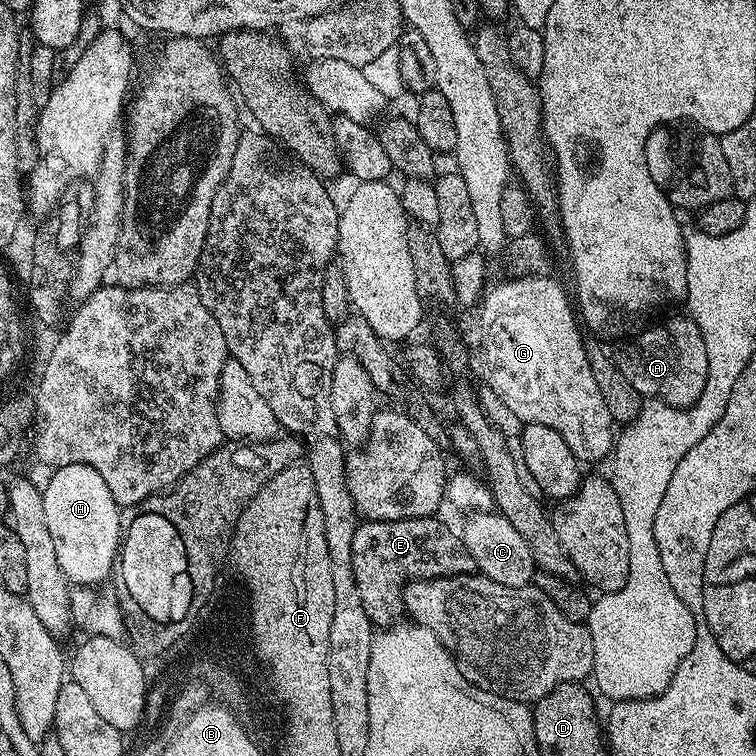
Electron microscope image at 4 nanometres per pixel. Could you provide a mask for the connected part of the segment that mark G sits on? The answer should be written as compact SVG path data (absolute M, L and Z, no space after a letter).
M517 275L509 279L493 288L491 285L484 294L482 307L479 309L480 352L484 355L486 384L514 410L524 424L541 424L550 426L550 430L558 430L558 434L566 438L566 446L574 450L577 460L600 460L604 455L605 459L614 448L614 421L610 406L606 406L602 398L602 390L598 390L594 370L588 361L586 340L585 337L580 337L581 325L578 323L569 289L567 292L558 281L552 280L551 275Z

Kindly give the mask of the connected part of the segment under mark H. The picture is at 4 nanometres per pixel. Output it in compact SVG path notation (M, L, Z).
M71 463L70 466L62 466L55 469L49 476L51 476L46 484L43 485L43 510L45 511L46 528L50 533L50 538L53 539L54 550L57 553L58 564L63 570L65 579L68 580L69 585L72 586L100 586L100 583L107 578L108 574L113 573L116 559L119 553L119 508L114 502L113 494L109 486L104 482L102 476L98 474L93 467L86 466L82 463Z

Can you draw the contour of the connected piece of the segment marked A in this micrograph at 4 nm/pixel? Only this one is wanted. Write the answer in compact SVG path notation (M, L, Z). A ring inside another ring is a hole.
M681 314L664 320L661 324L652 322L637 331L627 342L619 345L620 353L614 359L618 370L638 390L641 398L663 400L675 408L686 409L696 404L706 386L706 342L702 342L702 330L691 316Z

